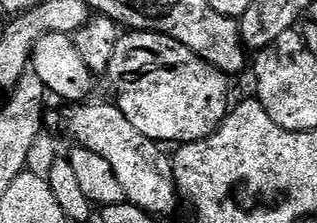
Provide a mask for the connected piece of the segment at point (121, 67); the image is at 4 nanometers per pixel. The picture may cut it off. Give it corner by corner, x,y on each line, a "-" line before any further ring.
151,30
123,33
122,39
114,45
112,64
107,68
105,77
110,78
110,86
114,89
113,105
120,108
128,124
132,124
136,132
159,144
185,144
204,140
218,131
219,124
224,121
232,106
231,79
227,75
216,69
212,63
196,56
196,52
184,48
184,44
174,38
153,34

